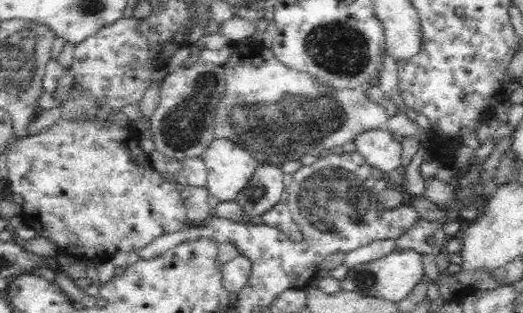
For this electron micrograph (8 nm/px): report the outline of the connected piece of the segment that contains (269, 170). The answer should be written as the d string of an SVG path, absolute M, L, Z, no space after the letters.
M264 163L258 166L246 186L233 199L244 220L261 215L280 200L281 193L285 190L282 180L283 172L279 165Z

